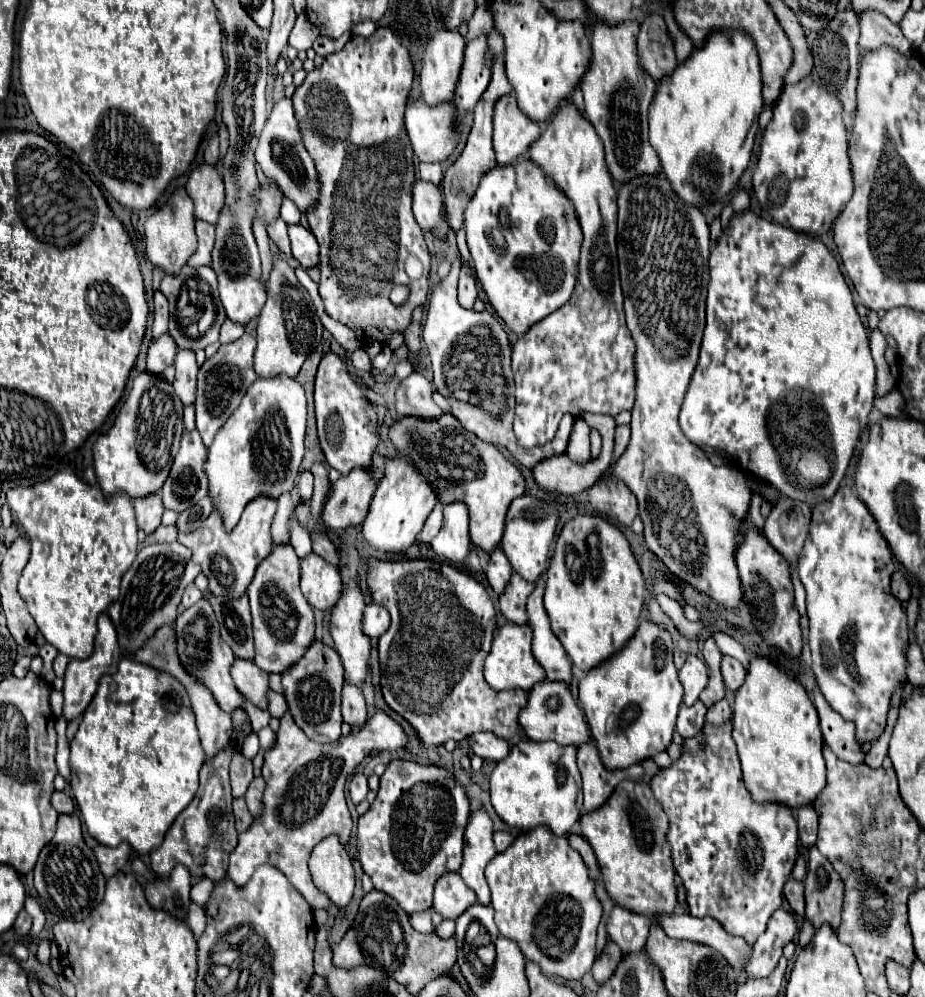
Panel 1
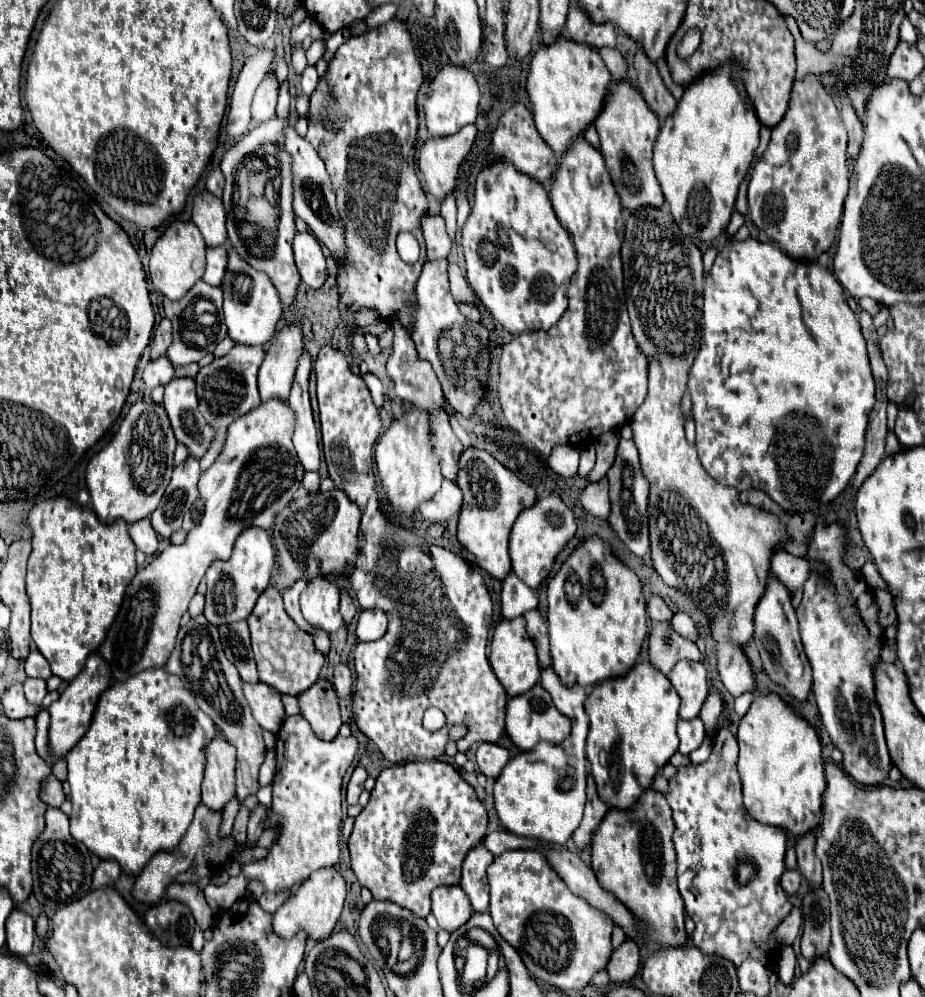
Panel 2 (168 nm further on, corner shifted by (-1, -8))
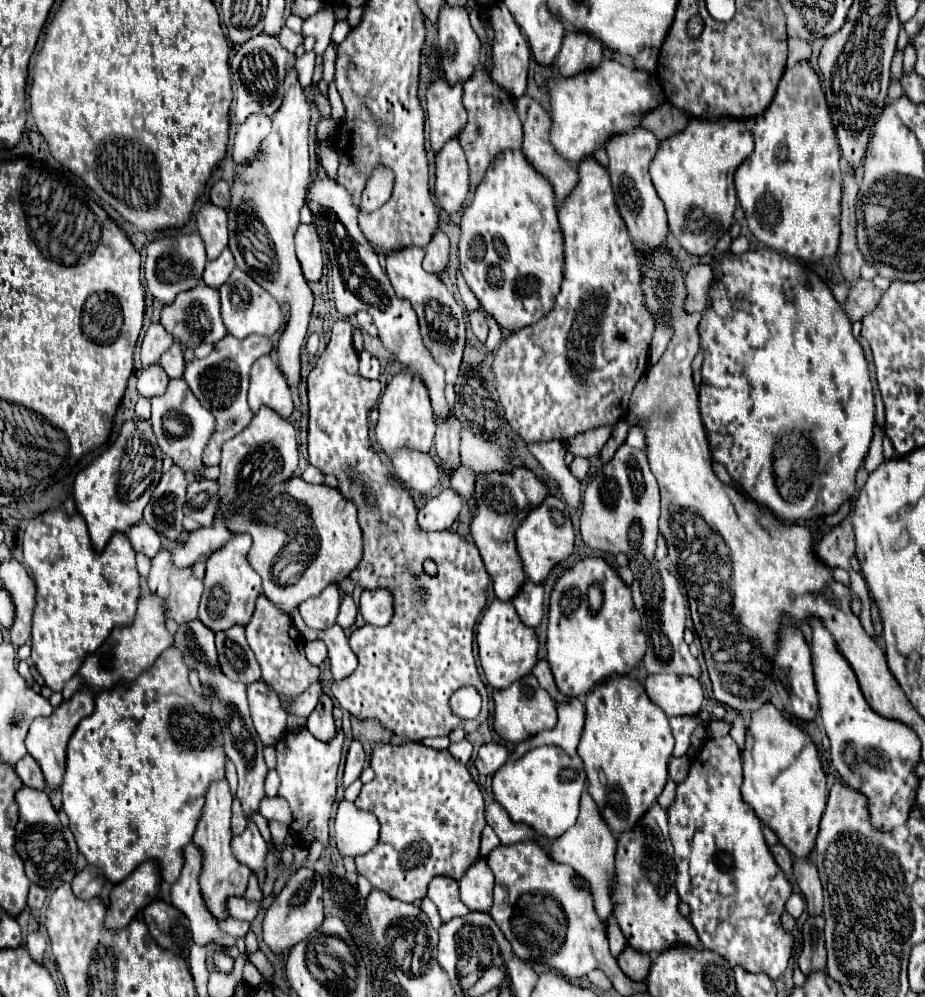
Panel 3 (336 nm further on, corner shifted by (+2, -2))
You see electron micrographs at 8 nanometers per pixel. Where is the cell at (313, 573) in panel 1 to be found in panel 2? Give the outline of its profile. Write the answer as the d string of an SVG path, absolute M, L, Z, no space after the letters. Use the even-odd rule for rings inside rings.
M316 577L308 583L300 597L302 615L312 625L326 633L338 631L344 621L340 615L340 591L334 583L324 577Z

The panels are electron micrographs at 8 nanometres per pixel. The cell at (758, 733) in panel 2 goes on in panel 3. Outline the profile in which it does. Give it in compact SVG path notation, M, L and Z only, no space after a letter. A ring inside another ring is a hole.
M763 703L751 713L743 747L741 795L755 815L769 825L795 857L805 857L815 847L819 821L827 805L825 771L813 739L793 725L773 703Z

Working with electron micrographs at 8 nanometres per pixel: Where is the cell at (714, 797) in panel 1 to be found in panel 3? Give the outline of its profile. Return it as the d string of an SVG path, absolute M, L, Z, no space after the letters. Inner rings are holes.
M725 735L705 741L689 769L689 775L677 785L675 801L667 807L669 839L675 847L677 891L681 901L691 907L689 919L705 949L719 953L731 961L733 967L743 965L751 973L765 973L775 981L785 973L793 949L793 937L785 933L781 925L783 907L791 897L791 883L765 843L761 819L741 799L741 777L741 751L735 741Z

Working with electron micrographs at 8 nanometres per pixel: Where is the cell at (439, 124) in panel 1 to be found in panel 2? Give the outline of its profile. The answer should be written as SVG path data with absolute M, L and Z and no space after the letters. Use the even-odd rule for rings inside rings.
M474 123L462 127L458 133L440 139L428 139L420 149L420 173L430 193L444 201L452 193L458 177L458 169L466 159L478 129Z

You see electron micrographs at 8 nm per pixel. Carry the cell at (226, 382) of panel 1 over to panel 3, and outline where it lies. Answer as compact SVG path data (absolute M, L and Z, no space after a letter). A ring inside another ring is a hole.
M225 335L221 341L215 343L215 351L209 357L193 359L191 363L187 363L183 379L187 381L193 395L199 399L199 403L205 409L209 409L217 419L217 429L215 429L213 437L209 439L207 449L203 451L203 463L205 465L219 465L221 445L249 425L249 421L253 417L253 411L247 405L249 369L261 355L271 353L271 349L273 349L271 339L263 337L263 335L251 335L243 341L239 341L231 335Z

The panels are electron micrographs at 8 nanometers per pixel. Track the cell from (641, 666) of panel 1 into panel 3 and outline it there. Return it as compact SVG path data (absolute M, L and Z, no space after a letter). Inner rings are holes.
M615 675L587 693L585 727L577 751L585 763L585 773L589 781L587 791L597 803L599 813L611 827L613 835L617 837L619 833L635 825L635 819L639 819L657 801L659 793L667 783L667 763L673 753L673 735L669 719L663 709L659 709L659 705L655 705L647 697L647 691L637 679L631 679L629 675Z

